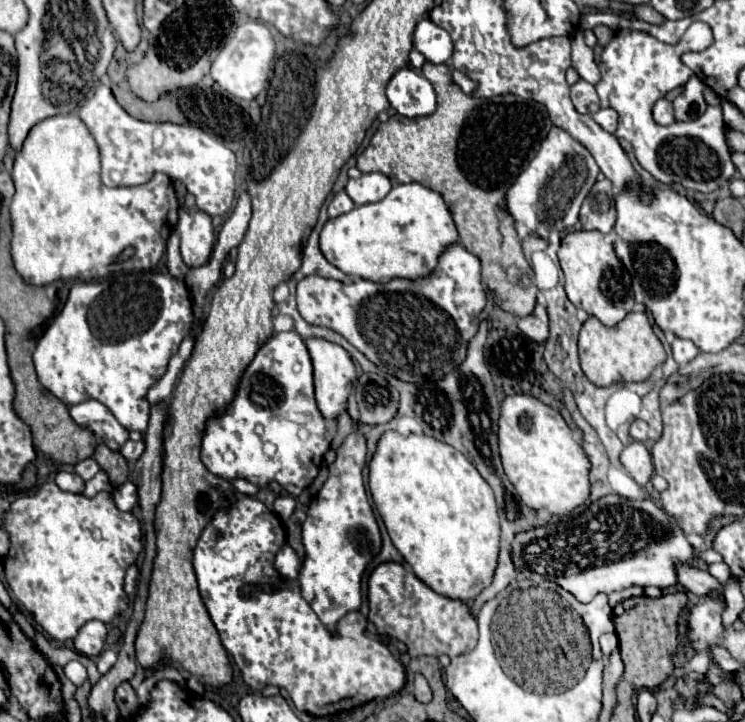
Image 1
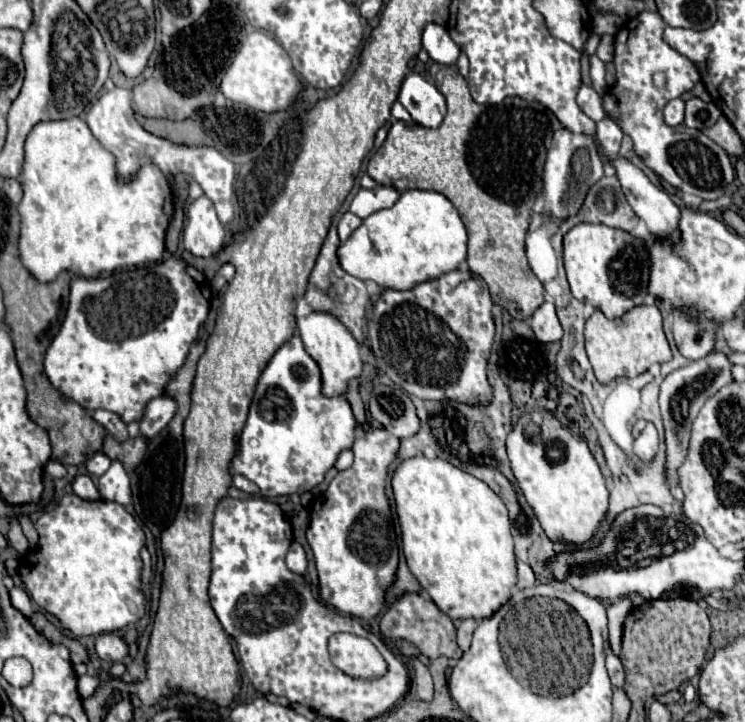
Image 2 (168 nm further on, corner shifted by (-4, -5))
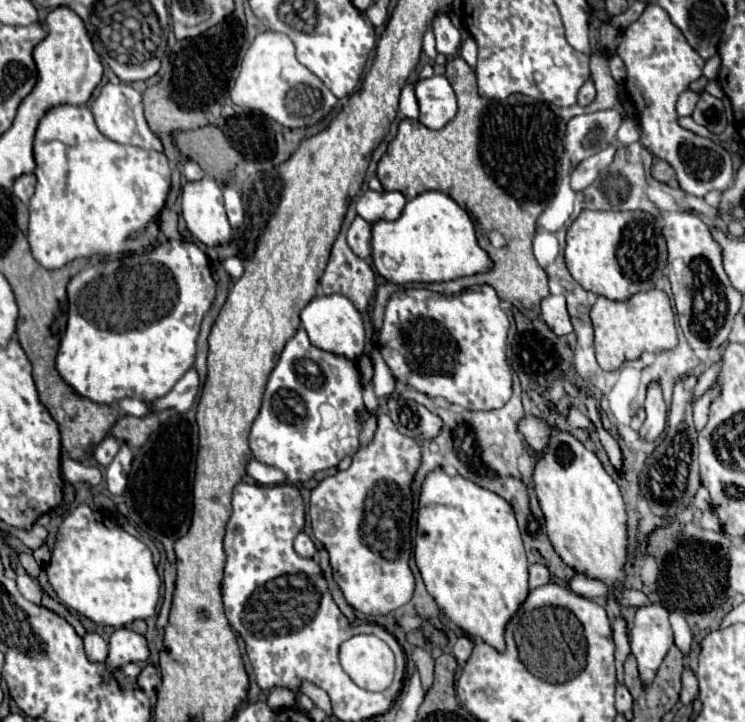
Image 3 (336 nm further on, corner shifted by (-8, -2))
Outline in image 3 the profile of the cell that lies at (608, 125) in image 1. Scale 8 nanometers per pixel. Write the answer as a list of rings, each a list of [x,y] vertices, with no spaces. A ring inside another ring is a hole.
[[[610,143],[606,149],[602,149],[600,153],[584,159],[578,167],[574,167],[572,175],[570,175],[570,187],[574,191],[582,191],[586,189],[596,177],[598,173],[604,169],[602,165],[610,165],[614,161],[614,155],[618,151],[618,145],[616,143]]]

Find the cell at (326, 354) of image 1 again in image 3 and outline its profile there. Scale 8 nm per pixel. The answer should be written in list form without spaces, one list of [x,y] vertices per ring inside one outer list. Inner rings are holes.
[[[328,295],[312,299],[300,313],[302,325],[310,337],[310,343],[318,349],[324,349],[334,355],[342,355],[350,361],[356,361],[364,353],[366,345],[366,332],[362,315],[354,309],[354,305],[344,295]]]

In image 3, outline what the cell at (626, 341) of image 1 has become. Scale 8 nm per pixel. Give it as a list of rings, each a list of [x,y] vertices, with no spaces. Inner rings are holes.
[[[658,289],[636,293],[624,303],[598,297],[590,311],[590,319],[594,325],[596,361],[604,371],[616,371],[624,361],[636,361],[640,359],[642,353],[658,353],[674,349],[678,343],[674,313],[668,295]]]

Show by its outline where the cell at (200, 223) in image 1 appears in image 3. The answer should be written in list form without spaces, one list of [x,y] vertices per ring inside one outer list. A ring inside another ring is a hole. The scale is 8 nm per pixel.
[[[212,177],[184,185],[182,217],[192,237],[206,247],[224,245],[230,241],[232,229],[224,211],[222,191]]]

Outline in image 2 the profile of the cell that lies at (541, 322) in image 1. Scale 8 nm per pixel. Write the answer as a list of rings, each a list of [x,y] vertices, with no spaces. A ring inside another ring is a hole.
[[[544,302],[534,312],[534,316],[530,318],[530,326],[540,342],[556,342],[562,338],[562,326],[558,322],[552,302]]]

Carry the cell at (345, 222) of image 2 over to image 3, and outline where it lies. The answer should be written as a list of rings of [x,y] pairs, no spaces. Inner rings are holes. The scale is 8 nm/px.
[[[356,217],[348,229],[348,245],[362,259],[370,257],[370,229],[370,223],[362,217]]]

